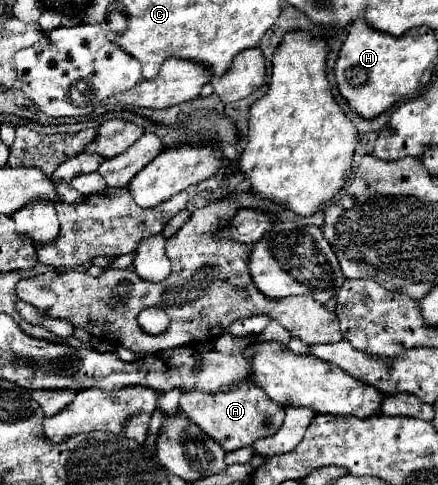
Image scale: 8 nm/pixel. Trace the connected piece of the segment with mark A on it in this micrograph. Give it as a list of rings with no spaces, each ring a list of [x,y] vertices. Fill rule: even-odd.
[[[244,383],[234,391],[224,391],[218,395],[190,391],[190,395],[180,397],[180,411],[208,437],[220,443],[224,451],[236,451],[240,447],[252,445],[256,439],[274,435],[284,419],[284,407],[270,401],[268,395],[254,383]]]

